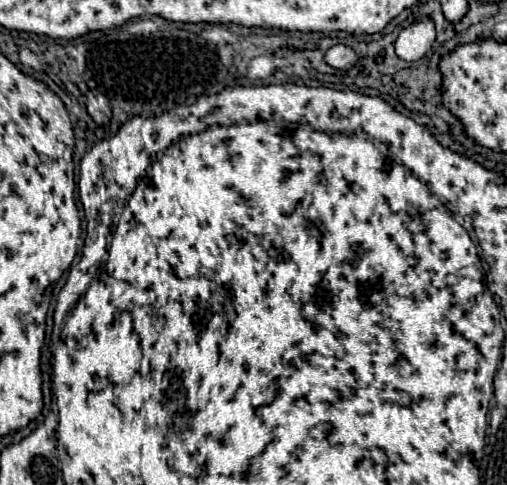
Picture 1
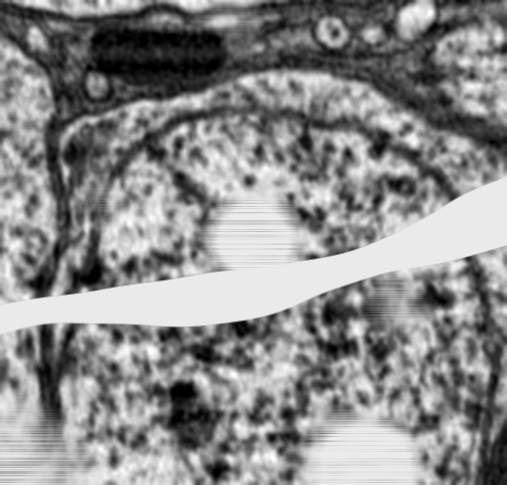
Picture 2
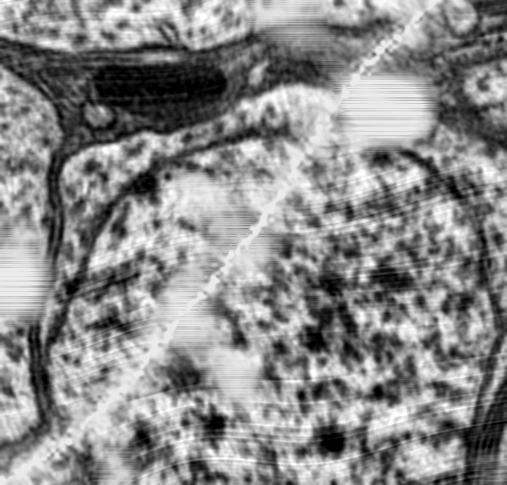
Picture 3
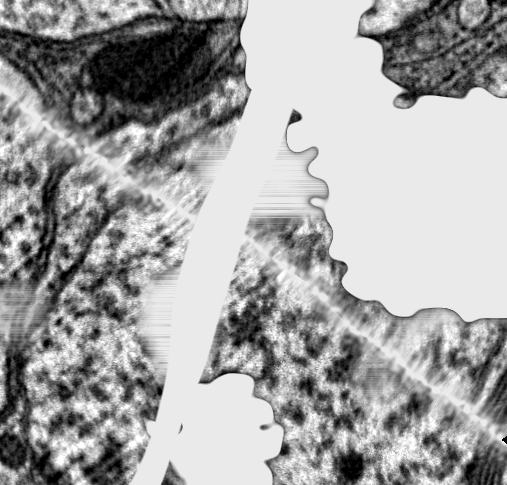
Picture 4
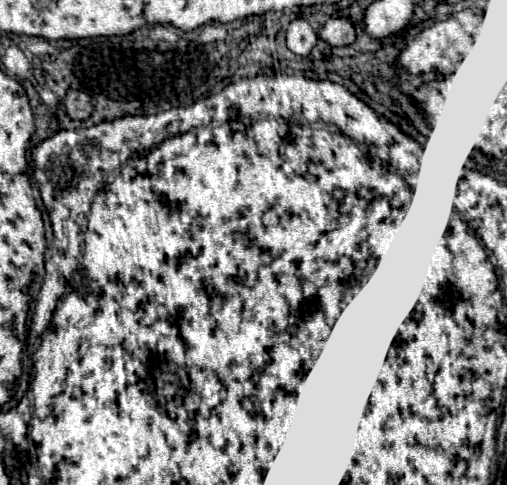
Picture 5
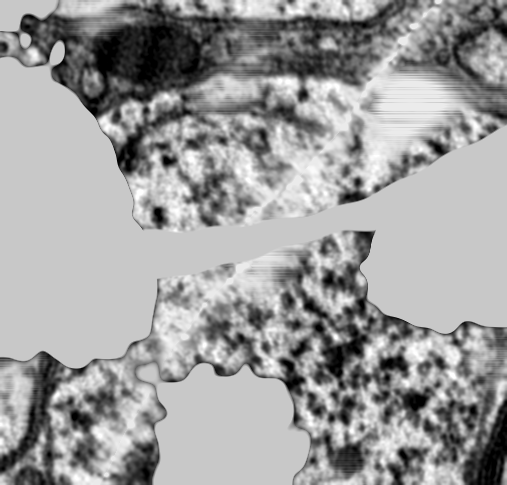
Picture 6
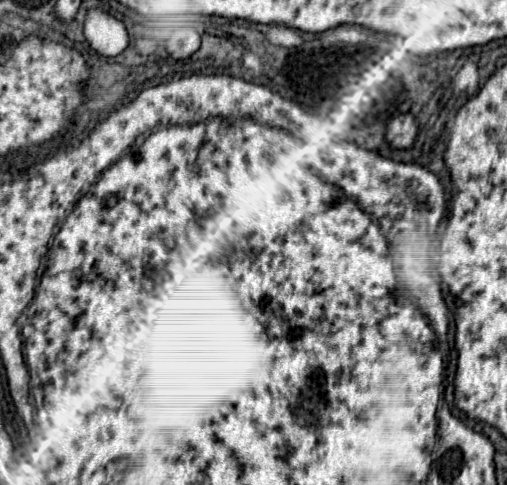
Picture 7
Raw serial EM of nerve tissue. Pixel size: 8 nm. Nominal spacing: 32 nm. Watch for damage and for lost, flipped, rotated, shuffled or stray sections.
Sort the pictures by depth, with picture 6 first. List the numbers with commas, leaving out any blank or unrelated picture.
6, 4, 3, 1, 7, 2, 5

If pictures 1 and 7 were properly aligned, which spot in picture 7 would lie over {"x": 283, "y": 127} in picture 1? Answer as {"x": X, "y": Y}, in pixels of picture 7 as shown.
{"x": 229, "y": 121}

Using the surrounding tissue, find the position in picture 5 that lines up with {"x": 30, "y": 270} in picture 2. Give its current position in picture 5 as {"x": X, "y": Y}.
{"x": 19, "y": 275}

